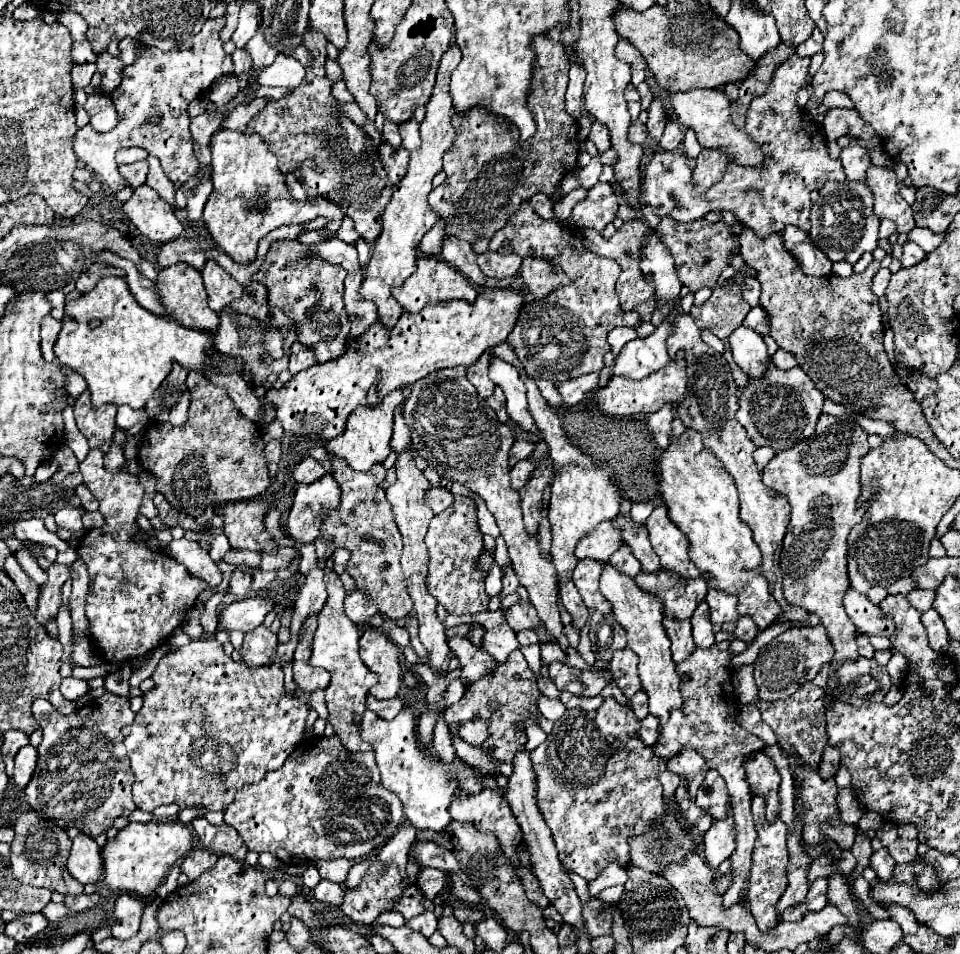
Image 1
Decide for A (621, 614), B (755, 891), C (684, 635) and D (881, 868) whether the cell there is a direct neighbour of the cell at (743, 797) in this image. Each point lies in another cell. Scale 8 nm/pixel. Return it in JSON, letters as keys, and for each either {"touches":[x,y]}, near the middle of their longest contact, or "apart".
{"A":{"touches":[681,697]},"B":{"touches":[750,867]},"C":{"touches":[687,657]},"D":"apart"}

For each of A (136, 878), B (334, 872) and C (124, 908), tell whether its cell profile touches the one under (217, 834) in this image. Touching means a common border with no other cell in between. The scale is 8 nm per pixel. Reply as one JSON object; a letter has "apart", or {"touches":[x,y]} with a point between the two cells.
{"A":{"touches":[192,831]},"B":"apart","C":"apart"}

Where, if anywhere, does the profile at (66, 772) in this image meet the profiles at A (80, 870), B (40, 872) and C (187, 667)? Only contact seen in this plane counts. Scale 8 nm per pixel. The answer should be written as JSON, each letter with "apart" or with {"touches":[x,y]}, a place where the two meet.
{"A":{"touches":[87,834]},"B":{"touches":[48,820]},"C":{"touches":[129,761]}}

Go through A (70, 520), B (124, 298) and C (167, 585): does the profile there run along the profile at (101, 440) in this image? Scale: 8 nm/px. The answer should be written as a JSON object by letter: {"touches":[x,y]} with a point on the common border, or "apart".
{"A":"apart","B":{"touches":[102,404]},"C":{"touches":[99,450]}}

